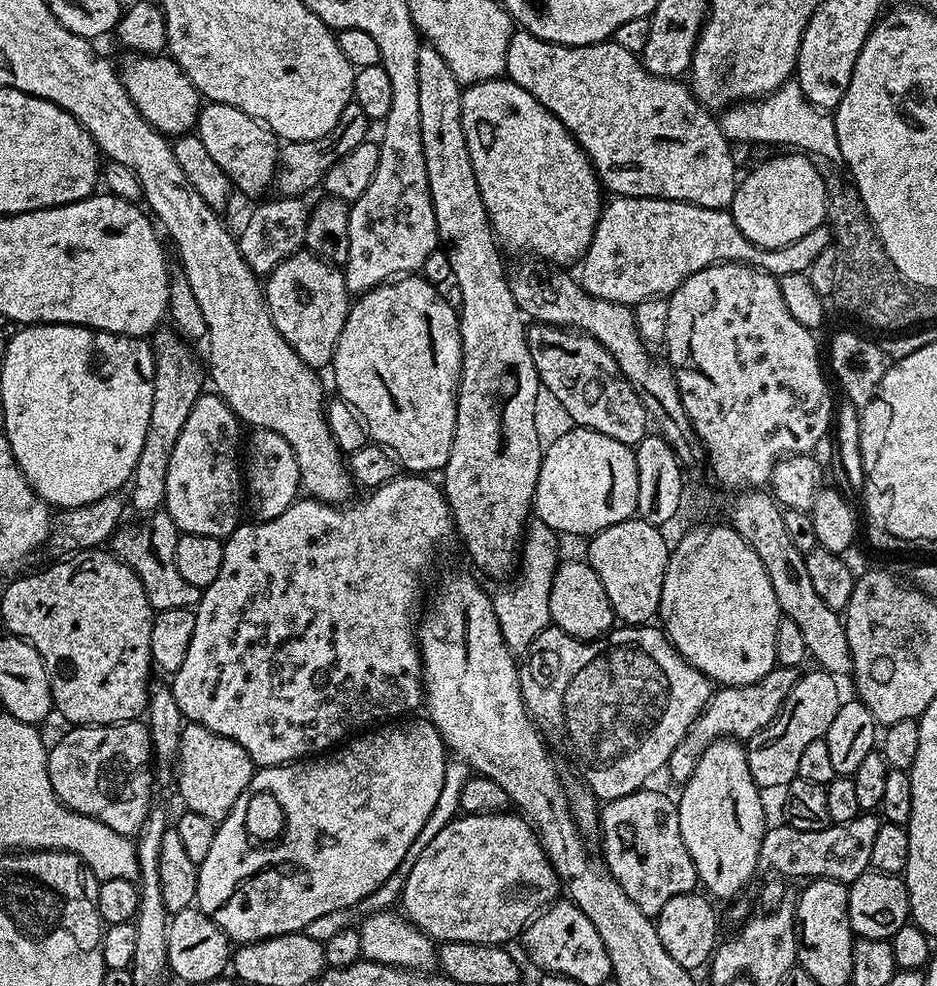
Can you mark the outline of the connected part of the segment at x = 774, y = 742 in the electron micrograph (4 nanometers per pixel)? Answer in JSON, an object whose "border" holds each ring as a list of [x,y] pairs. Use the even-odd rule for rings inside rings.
{"border":[[[815,670],[799,677],[790,690],[786,702],[780,712],[758,734],[748,737],[746,751],[748,765],[754,782],[761,790],[768,788],[787,789],[790,781],[798,777],[798,762],[802,758],[802,750],[810,746],[810,742],[823,740],[830,730],[830,722],[834,722],[834,714],[838,714],[842,703],[837,677],[829,672]]]}

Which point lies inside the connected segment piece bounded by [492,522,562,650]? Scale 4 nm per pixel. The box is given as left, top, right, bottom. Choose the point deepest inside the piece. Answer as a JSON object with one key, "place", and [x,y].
{"place":[523,610]}

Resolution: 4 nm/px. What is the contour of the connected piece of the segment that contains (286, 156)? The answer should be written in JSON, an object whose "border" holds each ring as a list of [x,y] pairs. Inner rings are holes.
{"border":[[[353,102],[346,106],[346,110],[342,110],[342,118],[338,118],[334,130],[330,130],[328,136],[317,140],[289,140],[281,143],[280,159],[276,161],[275,191],[280,191],[277,193],[284,198],[300,198],[305,195],[303,192],[310,191],[315,184],[316,187],[323,185],[326,170],[330,170],[330,166],[334,166],[338,158],[350,154],[354,146],[369,139],[368,127],[368,115],[362,110],[362,106]]]}

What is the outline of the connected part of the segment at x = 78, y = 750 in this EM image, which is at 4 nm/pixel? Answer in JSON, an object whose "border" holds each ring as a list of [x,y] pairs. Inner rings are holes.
{"border":[[[139,719],[128,720],[125,724],[72,726],[67,730],[69,732],[48,749],[48,773],[54,786],[54,794],[58,794],[61,802],[70,810],[94,818],[110,826],[110,830],[118,830],[118,834],[129,838],[135,837],[144,827],[148,813],[154,807],[152,801],[154,753],[147,723]]]}

